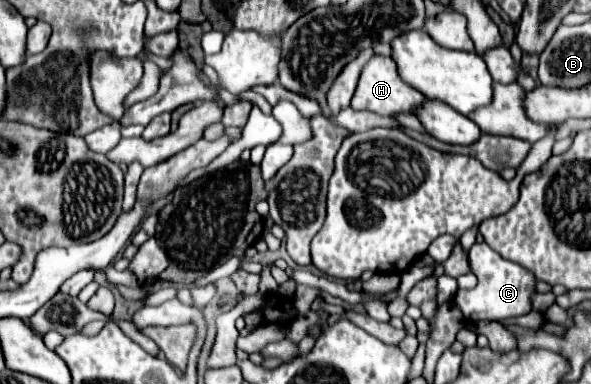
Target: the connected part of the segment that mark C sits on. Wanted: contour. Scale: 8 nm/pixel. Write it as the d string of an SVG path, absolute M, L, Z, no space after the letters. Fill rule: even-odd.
M475 242L469 250L471 270L477 276L477 286L471 290L459 290L455 294L455 302L461 308L467 322L477 320L501 320L501 318L517 318L531 312L531 296L535 288L533 274L529 274L519 264L501 258L487 242Z

